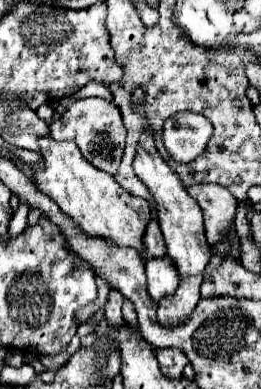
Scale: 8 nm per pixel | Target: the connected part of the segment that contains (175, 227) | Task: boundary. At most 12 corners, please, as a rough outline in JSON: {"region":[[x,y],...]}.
{"region":[[152,132],[134,172],[148,186],[180,278],[202,274],[202,210],[162,160]]}

